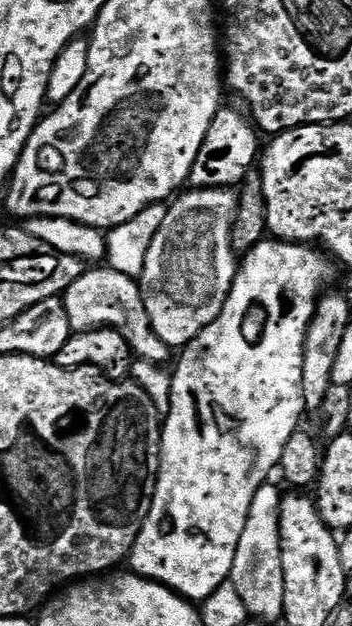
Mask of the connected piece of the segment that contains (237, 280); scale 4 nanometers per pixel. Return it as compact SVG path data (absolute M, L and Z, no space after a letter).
M267 237L262 242L257 243L255 247L249 248L241 256L238 272L234 278L234 284L232 289L228 293L228 301L224 301L224 309L220 309L220 313L216 317L216 321L212 321L212 325L208 325L191 343L186 344L185 347L181 348L180 354L182 355L178 359L178 364L172 367L172 379L171 379L171 407L170 411L164 416L164 422L162 425L162 460L160 461L160 469L158 470L158 484L156 485L156 493L154 494L154 500L152 501L152 509L148 513L148 517L144 521L144 525L140 529L140 533L136 537L134 547L131 549L128 556L128 564L130 563L129 570L136 575L143 575L146 579L152 579L155 583L163 583L165 587L170 588L171 591L177 591L183 599L189 599L191 601L201 601L207 599L211 593L217 589L222 583L227 582L230 578L230 570L232 569L232 561L236 557L236 545L240 545L240 533L244 533L244 521L248 521L248 509L252 505L252 497L256 497L256 489L260 489L268 480L271 478L270 474L275 474L276 468L280 457L284 453L284 445L288 445L288 437L292 437L292 433L299 430L300 424L298 423L304 416L306 411L306 402L304 401L304 341L306 340L306 334L310 328L310 323L314 319L314 308L318 306L318 300L320 296L327 290L326 287L334 279L334 267L336 263L329 254L323 253L317 246L307 245L305 243L287 243L280 239L273 237Z

